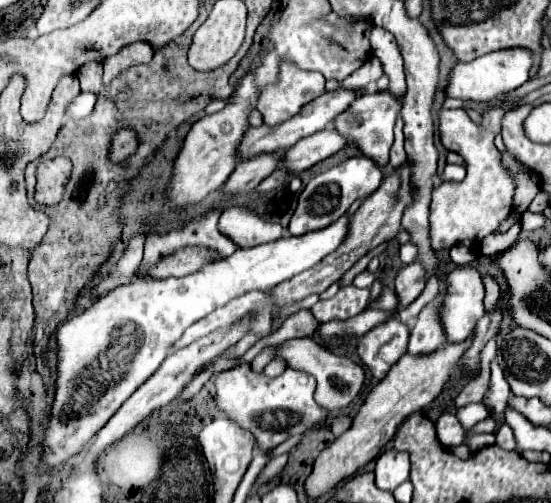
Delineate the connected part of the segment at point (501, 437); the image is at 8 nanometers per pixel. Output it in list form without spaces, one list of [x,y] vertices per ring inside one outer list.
[[[502,424],[498,430],[496,430],[496,444],[504,450],[516,450],[522,454],[522,450],[518,448],[516,444],[516,438],[514,438],[514,432],[512,428],[508,428],[508,424]]]

